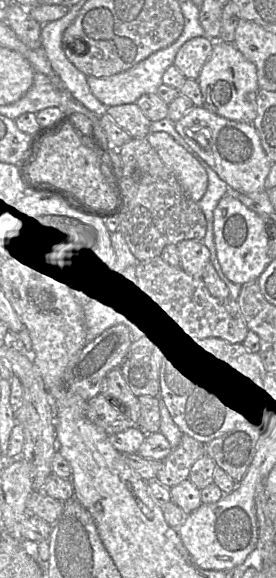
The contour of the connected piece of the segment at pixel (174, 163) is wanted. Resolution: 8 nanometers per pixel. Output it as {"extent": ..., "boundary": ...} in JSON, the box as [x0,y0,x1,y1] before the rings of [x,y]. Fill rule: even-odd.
{"extent":[146,132,208,203],"boundary":[[[152,132],[146,139],[163,163],[174,173],[187,196],[198,203],[208,186],[206,170],[168,133]]]}

